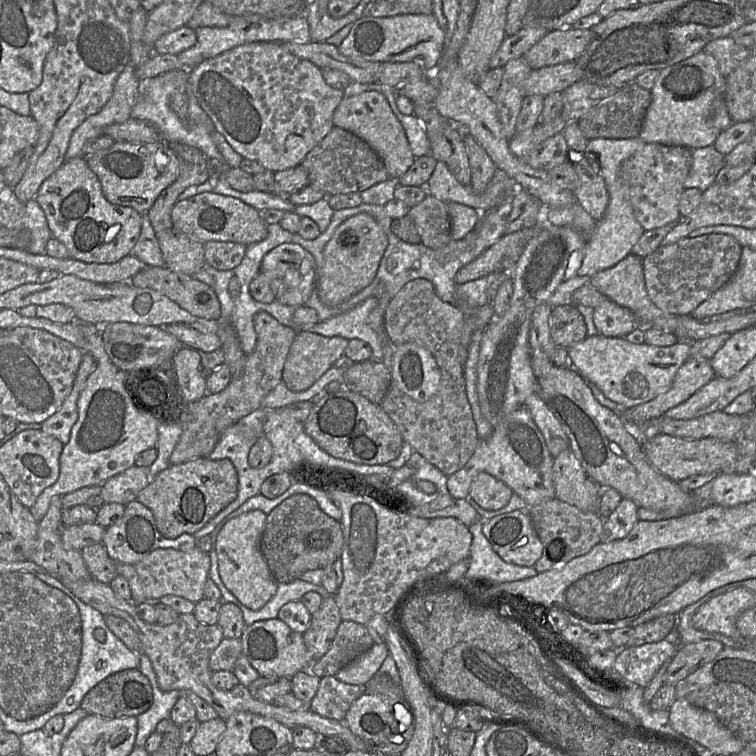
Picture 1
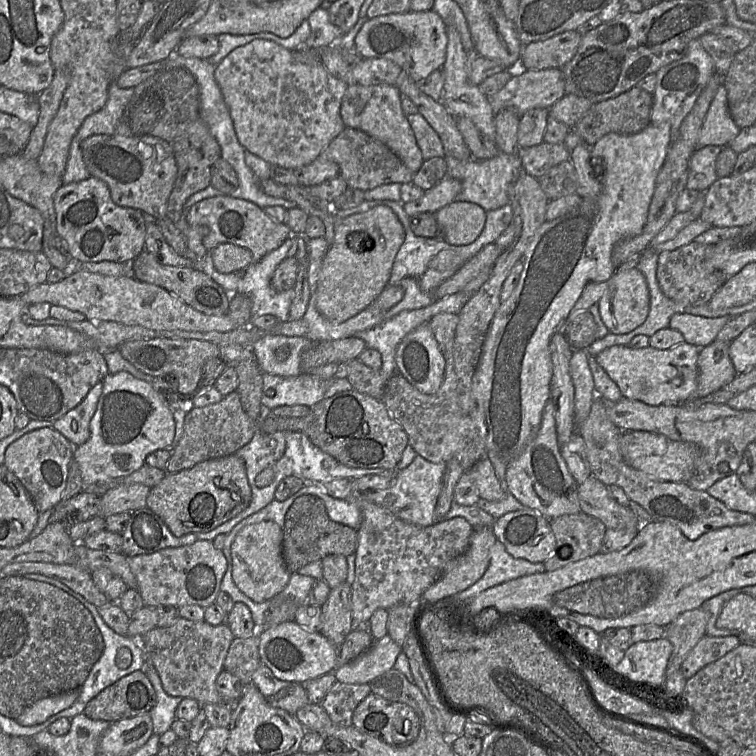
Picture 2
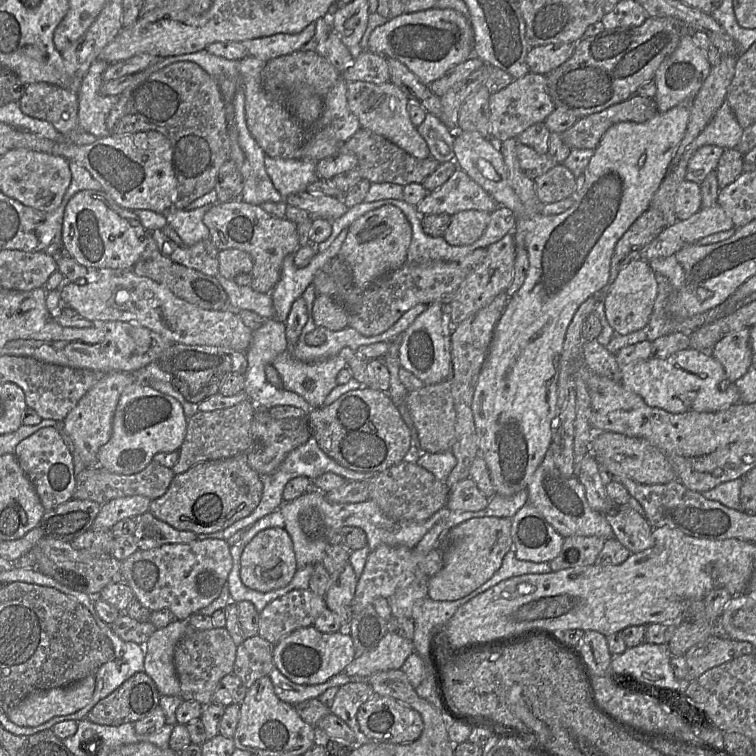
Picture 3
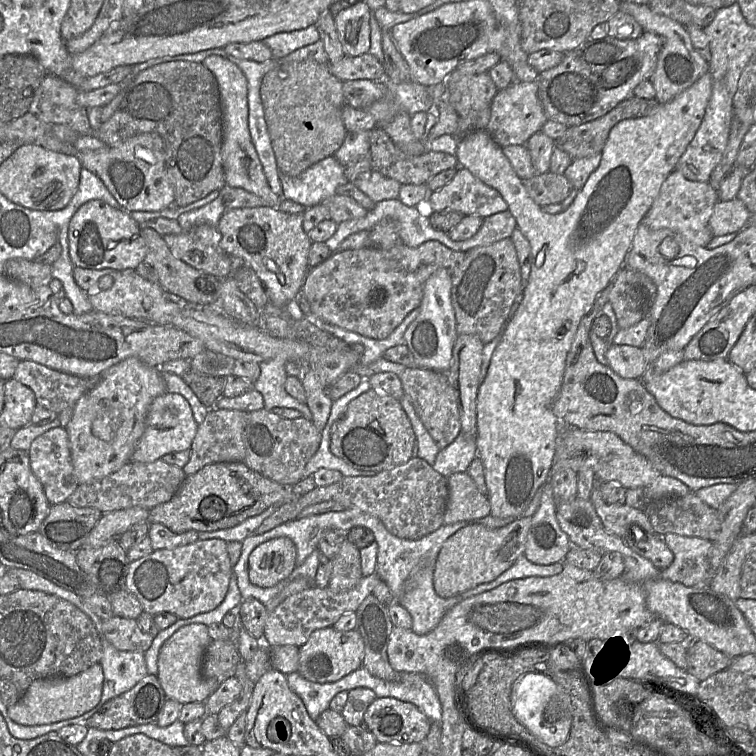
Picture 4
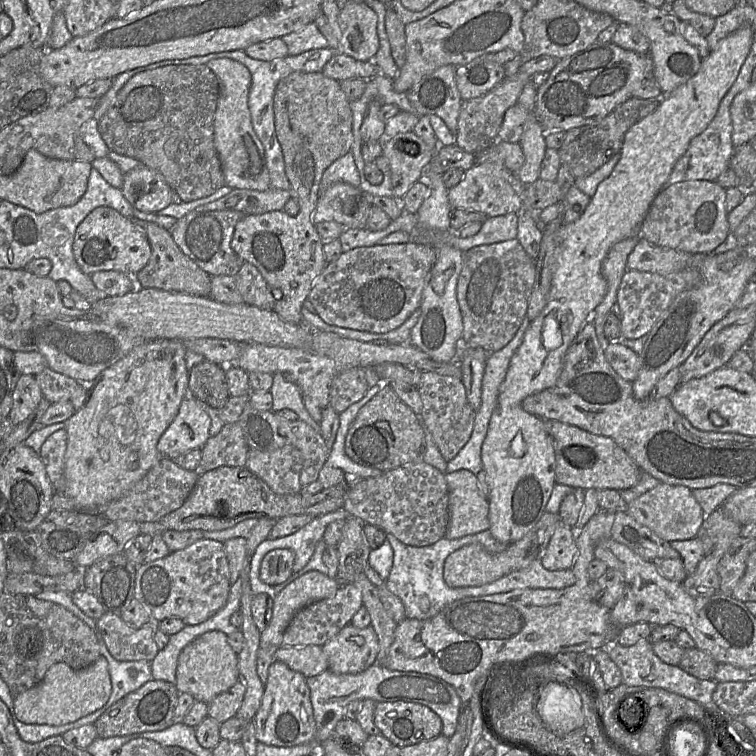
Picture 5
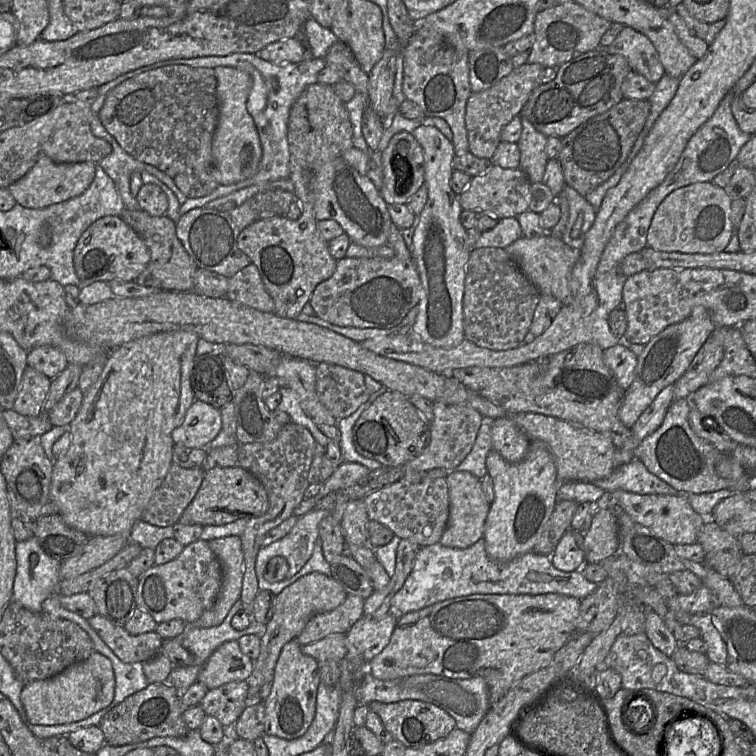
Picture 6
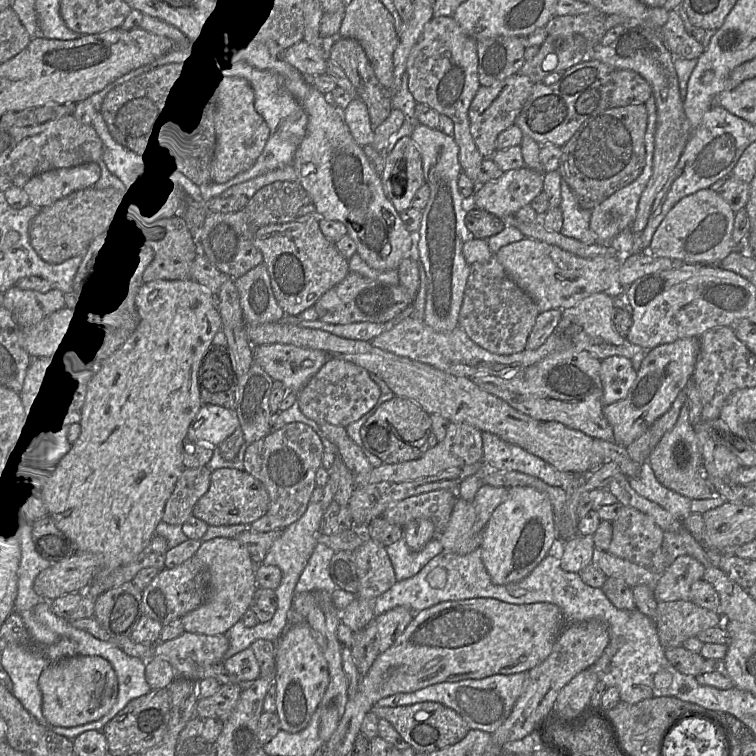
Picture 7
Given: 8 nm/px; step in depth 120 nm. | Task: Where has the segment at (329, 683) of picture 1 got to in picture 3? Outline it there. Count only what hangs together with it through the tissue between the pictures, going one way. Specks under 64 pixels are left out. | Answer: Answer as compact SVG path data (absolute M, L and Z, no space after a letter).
M350 682L339 687L329 708L331 713L341 718L352 730L359 733L356 716L358 709L373 695L377 694L367 682Z

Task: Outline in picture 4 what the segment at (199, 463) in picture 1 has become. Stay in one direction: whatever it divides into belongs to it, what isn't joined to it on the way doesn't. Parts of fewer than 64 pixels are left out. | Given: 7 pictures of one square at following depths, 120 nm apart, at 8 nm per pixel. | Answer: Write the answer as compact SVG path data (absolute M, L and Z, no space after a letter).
M244 461L212 463L205 465L191 475L187 475L169 501L150 509L148 522L161 523L176 533L183 533L189 530L205 532L232 528L247 518L262 513L270 506L280 506L283 503L292 501L295 497L299 497L294 495L291 487L264 477L250 469Z

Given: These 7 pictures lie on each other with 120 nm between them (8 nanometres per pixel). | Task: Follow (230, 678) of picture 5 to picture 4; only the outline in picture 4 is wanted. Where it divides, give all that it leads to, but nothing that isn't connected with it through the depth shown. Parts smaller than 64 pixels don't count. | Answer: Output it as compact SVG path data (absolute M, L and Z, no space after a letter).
M192 623L178 629L162 645L156 676L168 700L175 700L181 704L205 702L218 688L220 683L207 680L202 674L203 657L211 641L206 624Z

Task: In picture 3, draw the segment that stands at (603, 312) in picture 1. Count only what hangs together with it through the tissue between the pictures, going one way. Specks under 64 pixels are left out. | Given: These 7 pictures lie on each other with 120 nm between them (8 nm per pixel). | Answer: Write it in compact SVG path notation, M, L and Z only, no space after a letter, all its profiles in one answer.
M642 259L632 260L619 272L603 299L605 316L614 332L627 335L645 327L652 315L657 293L656 275L648 262Z

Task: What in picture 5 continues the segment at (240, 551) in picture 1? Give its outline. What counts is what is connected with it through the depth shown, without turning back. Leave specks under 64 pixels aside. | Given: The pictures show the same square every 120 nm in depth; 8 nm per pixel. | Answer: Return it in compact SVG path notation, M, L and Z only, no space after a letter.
M287 548L269 551L260 565L260 579L270 585L284 582L293 573L294 552Z

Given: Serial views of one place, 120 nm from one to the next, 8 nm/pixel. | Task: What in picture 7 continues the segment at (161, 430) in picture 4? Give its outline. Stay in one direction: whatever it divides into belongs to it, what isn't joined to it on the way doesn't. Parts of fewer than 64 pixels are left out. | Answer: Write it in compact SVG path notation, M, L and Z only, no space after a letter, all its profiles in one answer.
M202 405L187 431L187 439L219 447L240 426L235 410Z

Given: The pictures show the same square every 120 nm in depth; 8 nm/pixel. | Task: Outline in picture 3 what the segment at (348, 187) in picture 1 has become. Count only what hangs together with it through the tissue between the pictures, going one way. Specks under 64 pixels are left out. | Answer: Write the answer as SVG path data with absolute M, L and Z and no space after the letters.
M360 129L349 140L342 143L339 152L351 152L357 156L357 168L363 179L373 183L395 183L402 186L410 183L422 183L423 180L435 171L439 162L429 156L418 159L406 151L370 130Z

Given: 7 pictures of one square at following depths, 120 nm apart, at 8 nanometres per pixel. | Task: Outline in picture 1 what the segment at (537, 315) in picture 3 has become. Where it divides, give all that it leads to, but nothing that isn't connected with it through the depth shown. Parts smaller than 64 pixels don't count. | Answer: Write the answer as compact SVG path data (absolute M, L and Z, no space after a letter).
M639 137L636 138L629 138L629 139L605 139L605 138L596 138L590 139L587 141L587 150L596 155L598 159L598 163L600 166L600 174L605 180L606 188L609 193L609 203L603 218L597 222L596 228L594 232L589 237L583 237L580 233L570 227L563 227L563 226L554 226L545 222L544 218L541 217L541 221L543 223L542 229L526 244L523 252L521 253L520 257L518 258L515 265L509 269L510 274L512 275L513 280L513 293L510 298L509 307L507 311L500 317L494 317L491 322L487 325L487 327L482 332L481 340L480 340L480 351L477 363L477 393L478 393L478 402L480 405L481 413L486 418L486 420L493 426L493 428L508 414L512 413L513 411L521 408L524 406L525 400L533 393L538 392L538 383L535 377L531 358L530 358L530 346L529 346L529 330L531 326L531 317L534 309L539 306L540 304L548 304L551 307L572 304L571 298L573 293L580 288L581 286L588 284L591 278L598 272L613 267L622 259L624 259L627 255L631 254L633 246L639 240L639 238L644 233L643 227L640 223L636 220L634 215L634 210L630 201L630 193L627 184L621 179L619 175L619 168L623 161L630 158L636 151L641 149L645 145L645 142L641 140Z

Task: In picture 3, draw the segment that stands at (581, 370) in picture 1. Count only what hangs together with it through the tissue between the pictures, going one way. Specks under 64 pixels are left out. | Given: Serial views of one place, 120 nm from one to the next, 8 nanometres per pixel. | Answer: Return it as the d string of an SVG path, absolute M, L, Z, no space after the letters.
M691 347L665 358L651 356L620 367L619 382L639 395L648 406L673 414L717 412L740 403L739 391L735 383L728 380L723 366L710 353Z

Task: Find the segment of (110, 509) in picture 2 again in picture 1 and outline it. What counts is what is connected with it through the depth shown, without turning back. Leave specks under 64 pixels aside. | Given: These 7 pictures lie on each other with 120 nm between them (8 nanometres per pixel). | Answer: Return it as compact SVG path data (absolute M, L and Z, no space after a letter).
M132 466L109 478L102 486L104 503L126 505L136 500L138 494L149 484L149 467Z

